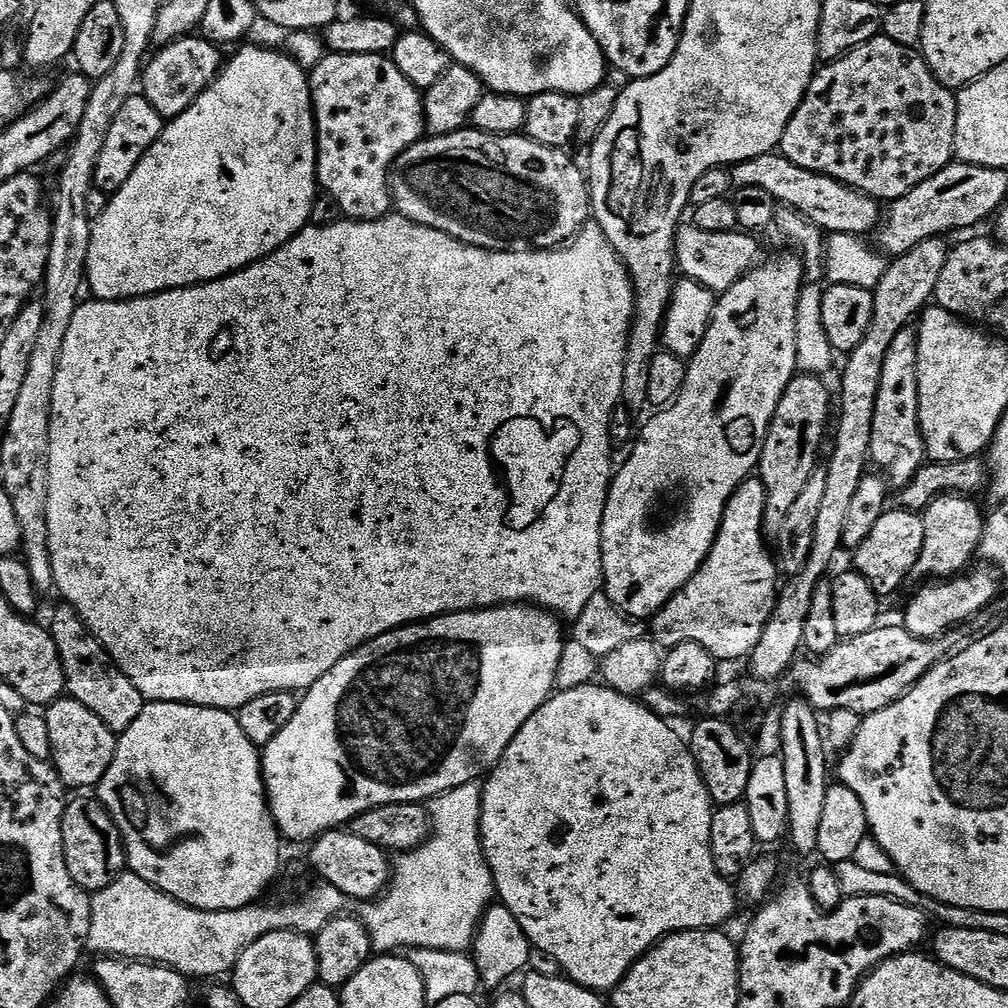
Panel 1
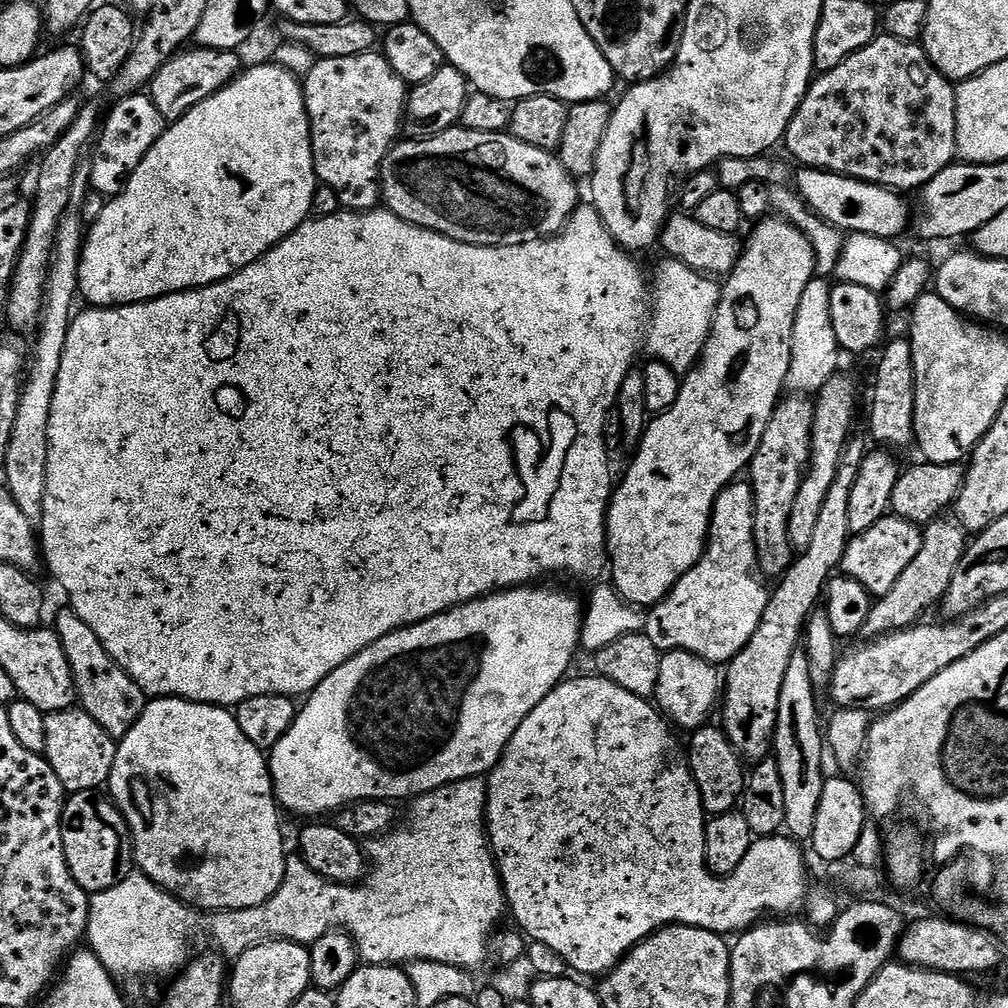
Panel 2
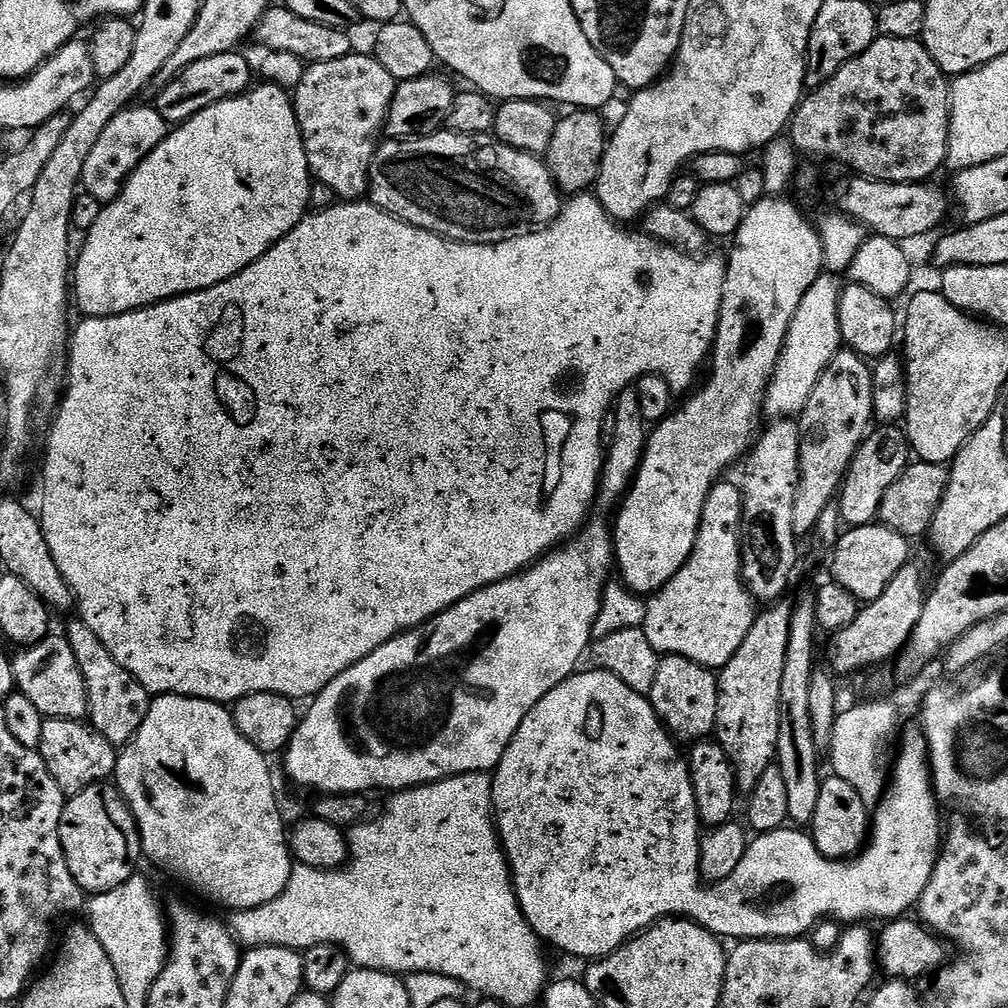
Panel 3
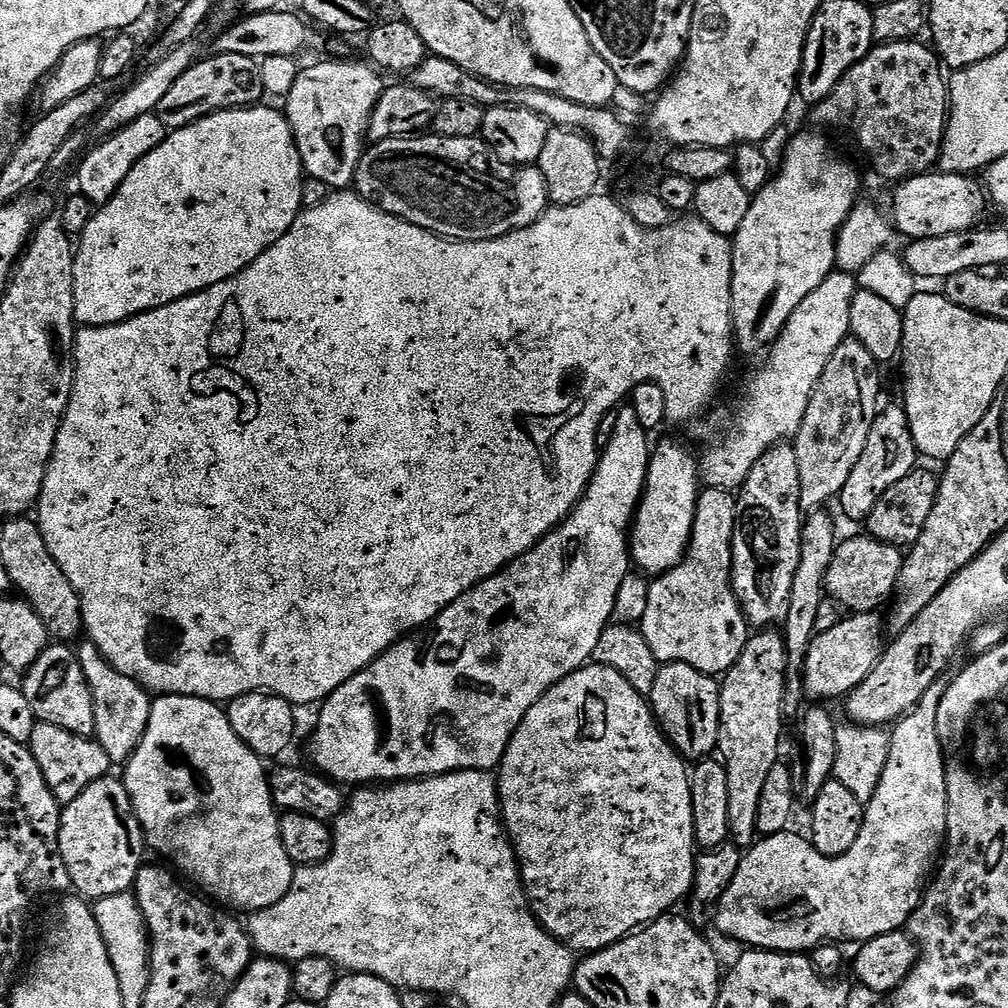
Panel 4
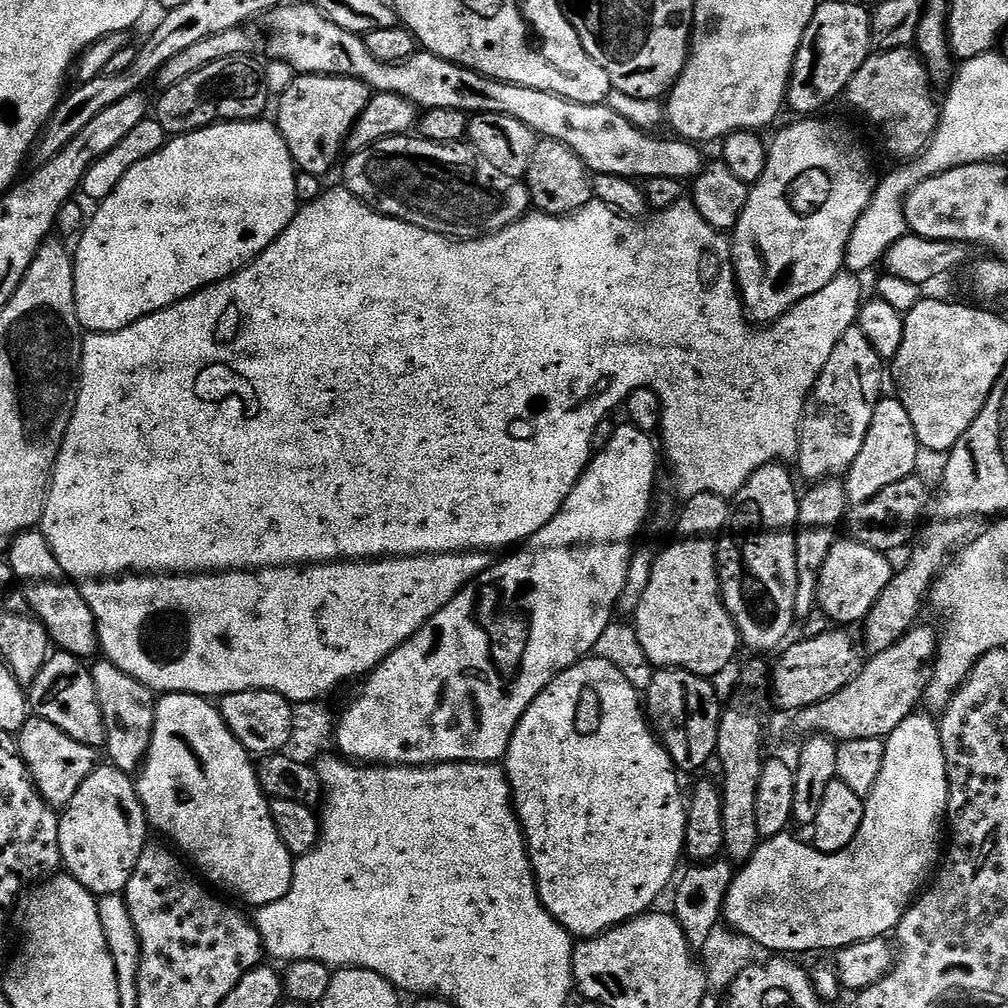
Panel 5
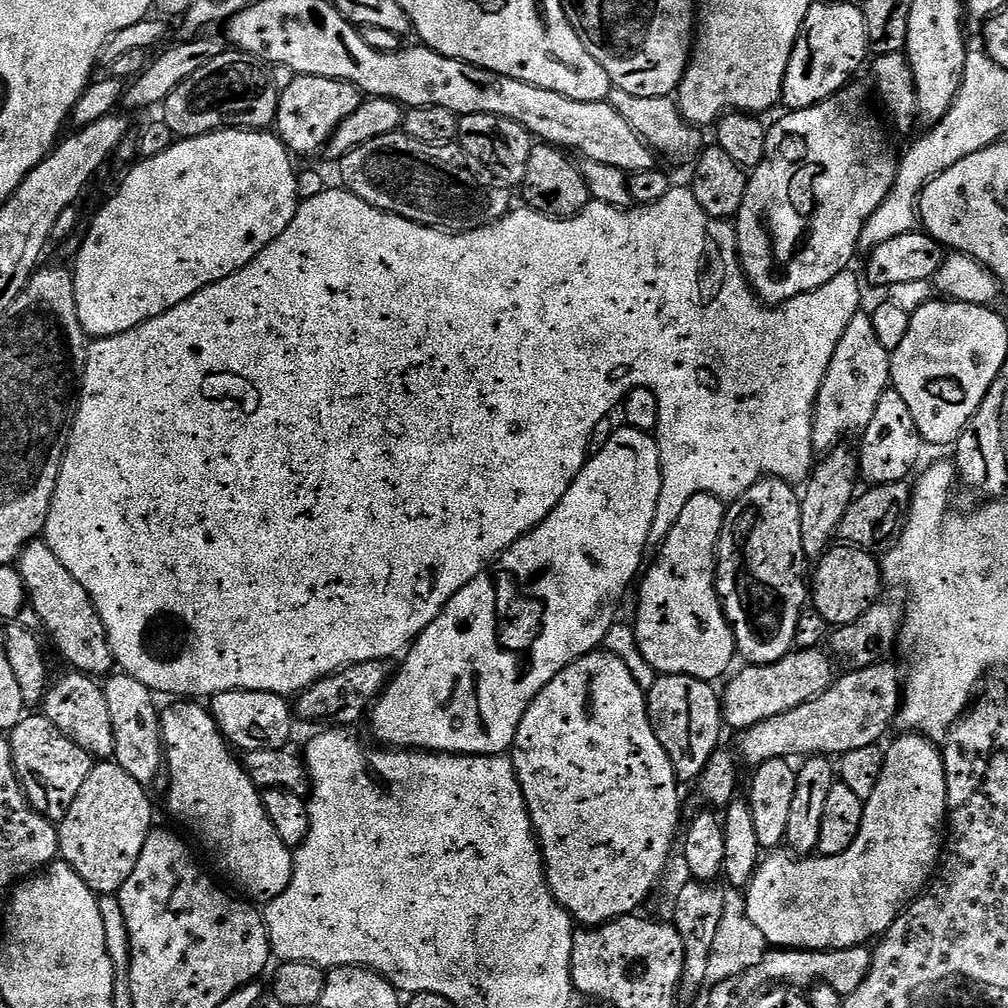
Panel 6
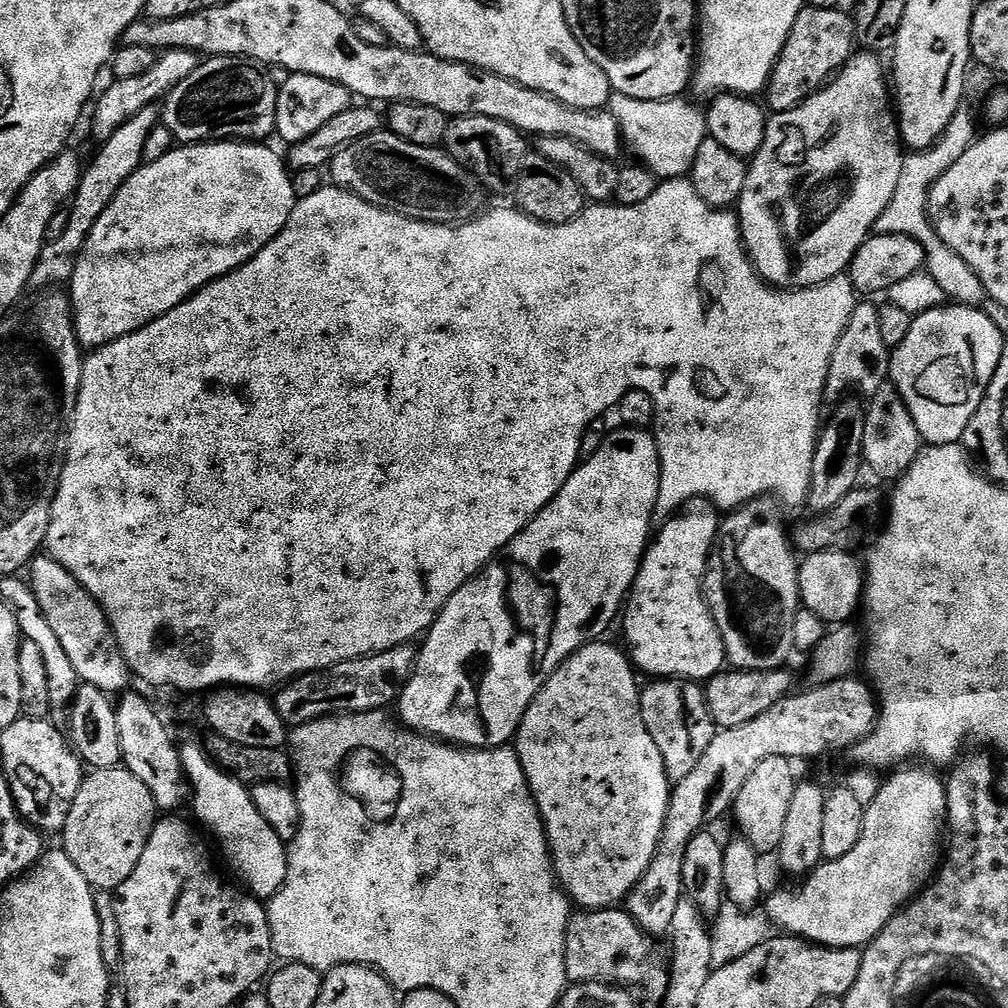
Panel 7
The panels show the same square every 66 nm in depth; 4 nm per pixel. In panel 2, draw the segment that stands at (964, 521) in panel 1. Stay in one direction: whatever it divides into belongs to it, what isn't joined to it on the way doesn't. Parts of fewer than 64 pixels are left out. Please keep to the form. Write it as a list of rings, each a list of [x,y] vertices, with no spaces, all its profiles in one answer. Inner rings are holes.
[[[955,518],[932,520],[929,524],[923,525],[922,531],[922,550],[918,550],[914,562],[910,562],[910,566],[906,566],[902,573],[902,578],[894,582],[890,594],[879,597],[873,603],[870,618],[863,631],[865,637],[877,638],[890,632],[911,628],[931,604],[939,605],[947,594],[950,582],[962,562],[964,553],[968,550],[969,533],[964,531],[960,521]]]

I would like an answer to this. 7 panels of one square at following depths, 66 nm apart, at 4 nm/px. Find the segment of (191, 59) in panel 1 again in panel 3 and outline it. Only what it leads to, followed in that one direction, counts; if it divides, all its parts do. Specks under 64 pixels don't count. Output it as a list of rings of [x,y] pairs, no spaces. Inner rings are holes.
[[[239,51],[214,54],[214,58],[202,58],[202,62],[194,62],[186,66],[186,70],[177,74],[155,97],[154,106],[158,114],[162,114],[162,118],[170,126],[179,126],[184,121],[194,118],[194,114],[218,102],[243,96],[249,88],[253,87],[254,64],[240,55]]]

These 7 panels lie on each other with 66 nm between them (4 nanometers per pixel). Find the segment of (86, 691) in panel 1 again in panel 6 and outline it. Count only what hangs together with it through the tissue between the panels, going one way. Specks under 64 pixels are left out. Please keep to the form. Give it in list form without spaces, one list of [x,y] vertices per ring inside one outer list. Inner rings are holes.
[[[112,674],[103,681],[106,706],[110,706],[110,722],[114,722],[114,762],[145,786],[151,785],[156,775],[161,775],[164,763],[164,741],[160,738],[161,713],[156,712],[157,697],[138,678]]]

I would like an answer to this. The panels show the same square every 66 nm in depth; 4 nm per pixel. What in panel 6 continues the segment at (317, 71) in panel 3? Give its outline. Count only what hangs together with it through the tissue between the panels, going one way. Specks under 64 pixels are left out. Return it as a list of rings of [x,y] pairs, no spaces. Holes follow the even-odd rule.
[[[297,75],[294,82],[290,82],[290,86],[280,93],[275,131],[280,141],[288,147],[289,153],[297,157],[308,156],[311,152],[319,153],[334,130],[338,130],[338,126],[342,126],[342,122],[350,118],[354,110],[358,110],[361,99],[360,89],[345,80]]]

